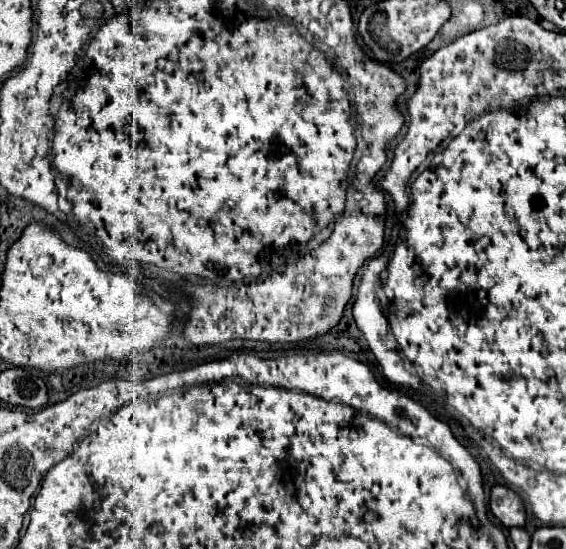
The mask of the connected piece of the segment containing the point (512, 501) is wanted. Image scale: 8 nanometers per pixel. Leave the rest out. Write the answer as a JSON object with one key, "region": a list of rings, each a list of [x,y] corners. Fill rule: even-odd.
{"region":[[[493,486],[489,508],[493,516],[507,528],[525,526],[525,504],[519,494],[509,490],[507,486]]]}

